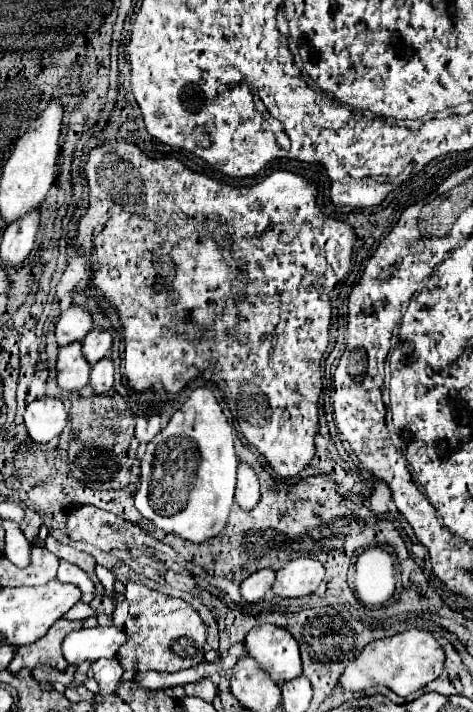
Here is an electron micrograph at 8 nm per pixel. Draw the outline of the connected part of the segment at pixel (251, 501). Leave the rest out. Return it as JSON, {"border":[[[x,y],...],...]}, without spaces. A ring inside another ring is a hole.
{"border":[[[239,464],[237,470],[237,488],[235,488],[235,504],[241,510],[253,510],[259,502],[259,480],[249,464]]]}

